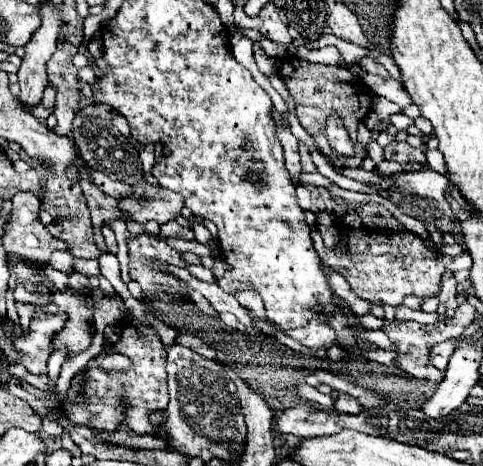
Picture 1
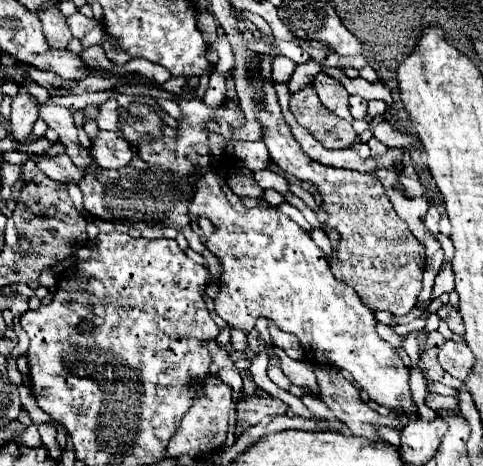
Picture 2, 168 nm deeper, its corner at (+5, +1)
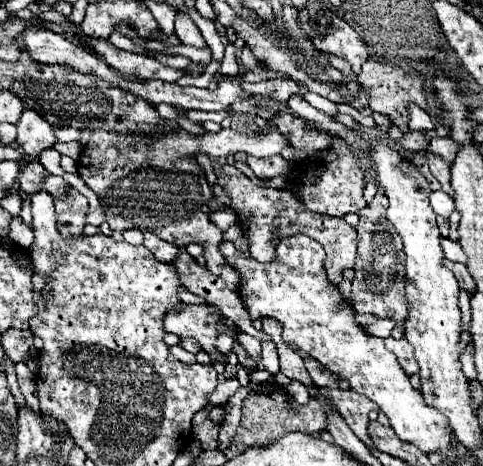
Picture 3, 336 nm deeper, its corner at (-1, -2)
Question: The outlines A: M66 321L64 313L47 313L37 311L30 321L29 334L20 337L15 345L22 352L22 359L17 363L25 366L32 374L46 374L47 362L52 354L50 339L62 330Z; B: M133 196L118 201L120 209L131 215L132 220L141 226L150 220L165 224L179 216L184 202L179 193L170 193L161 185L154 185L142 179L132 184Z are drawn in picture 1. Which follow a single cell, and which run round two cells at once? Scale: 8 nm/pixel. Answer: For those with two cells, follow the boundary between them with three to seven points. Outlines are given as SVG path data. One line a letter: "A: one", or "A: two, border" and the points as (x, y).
A: one
B: one

